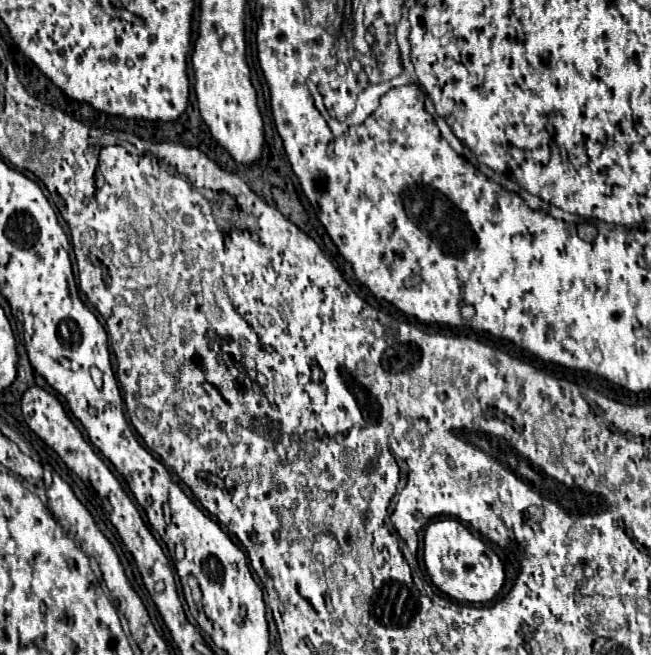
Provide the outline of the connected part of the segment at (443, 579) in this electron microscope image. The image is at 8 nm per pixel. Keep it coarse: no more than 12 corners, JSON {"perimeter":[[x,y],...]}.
{"perimeter":[[458,519],[426,527],[432,583],[462,603],[504,585],[502,559]]}

